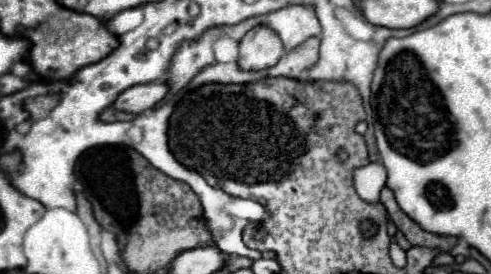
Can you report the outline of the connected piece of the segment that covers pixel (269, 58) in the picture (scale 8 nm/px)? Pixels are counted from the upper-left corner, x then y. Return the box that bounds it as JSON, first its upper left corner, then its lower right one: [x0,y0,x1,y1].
[238,26,284,72]

